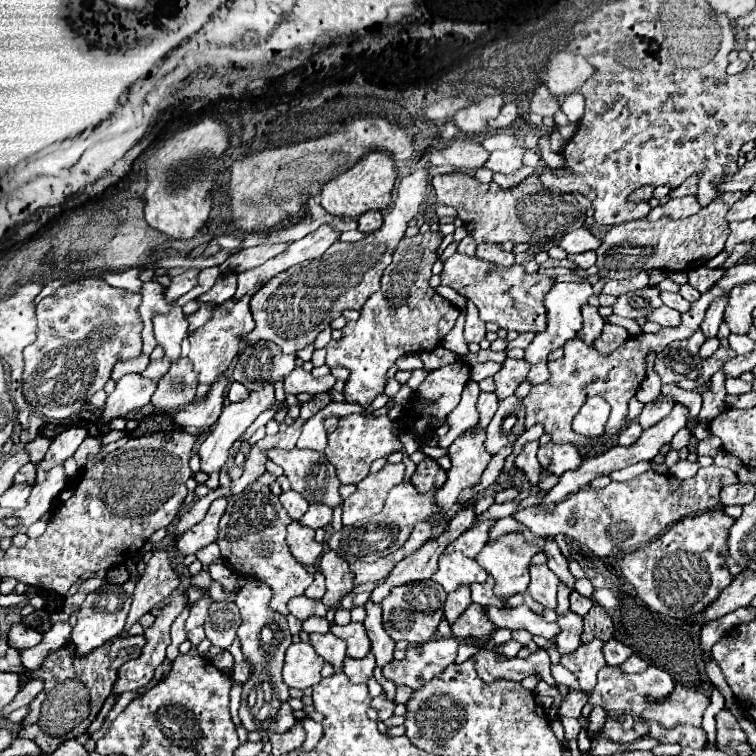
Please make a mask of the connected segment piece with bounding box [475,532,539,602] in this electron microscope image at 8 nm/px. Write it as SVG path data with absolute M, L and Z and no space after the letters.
M517 532L485 544L475 560L495 578L495 594L505 602L509 596L527 590L531 556L537 552L539 546L529 544Z

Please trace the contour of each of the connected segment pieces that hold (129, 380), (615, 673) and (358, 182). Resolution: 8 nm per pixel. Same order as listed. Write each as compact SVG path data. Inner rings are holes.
M125 374L117 382L117 388L109 394L101 420L109 422L117 416L125 416L127 412L147 406L155 388L157 384L151 378L143 378L141 374Z
M605 666L599 672L599 682L595 686L595 692L591 692L589 696L589 704L601 706L605 712L631 712L631 716L639 720L643 708L647 708L651 700L663 700L671 692L671 688L675 688L673 678L657 666L649 666L639 674L625 674L619 666Z
M373 150L367 152L353 168L339 174L337 178L329 180L321 190L321 206L333 216L349 216L359 218L367 210L385 210L391 202L391 190L397 178L395 162L391 160L389 152Z

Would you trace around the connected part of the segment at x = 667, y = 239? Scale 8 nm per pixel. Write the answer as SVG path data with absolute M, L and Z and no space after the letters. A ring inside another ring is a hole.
M723 194L715 198L709 206L701 208L697 214L683 218L683 220L671 220L671 218L659 218L655 222L649 222L647 218L631 220L619 226L613 226L605 238L603 244L597 248L597 266L599 276L605 278L633 278L643 270L659 268L665 272L683 272L683 270L695 270L715 258L719 252L723 252L729 226L725 220L727 210L739 200L743 194Z

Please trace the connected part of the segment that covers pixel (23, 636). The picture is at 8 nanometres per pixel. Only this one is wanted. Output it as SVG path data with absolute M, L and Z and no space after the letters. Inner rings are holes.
M23 622L11 626L9 630L9 636L7 636L7 644L15 650L25 650L25 648L33 648L37 646L39 642L43 640L43 634L33 630L33 628L27 628Z

